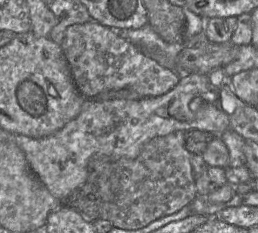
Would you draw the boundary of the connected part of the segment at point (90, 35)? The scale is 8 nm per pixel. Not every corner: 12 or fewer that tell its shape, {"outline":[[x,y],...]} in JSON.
{"outline":[[70,25],[60,47],[85,98],[155,97],[178,83],[114,30]]}

